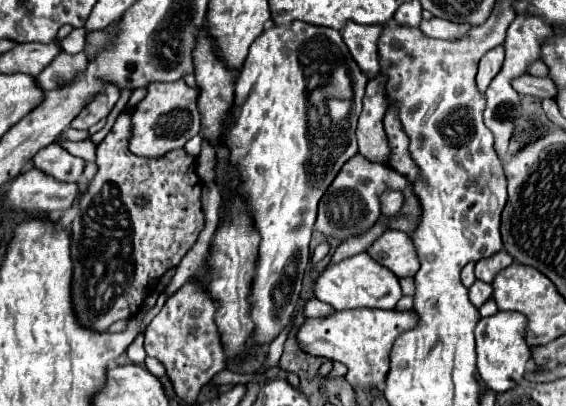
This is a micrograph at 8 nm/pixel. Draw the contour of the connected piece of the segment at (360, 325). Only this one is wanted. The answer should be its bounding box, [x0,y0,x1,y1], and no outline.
[298,308,418,388]

